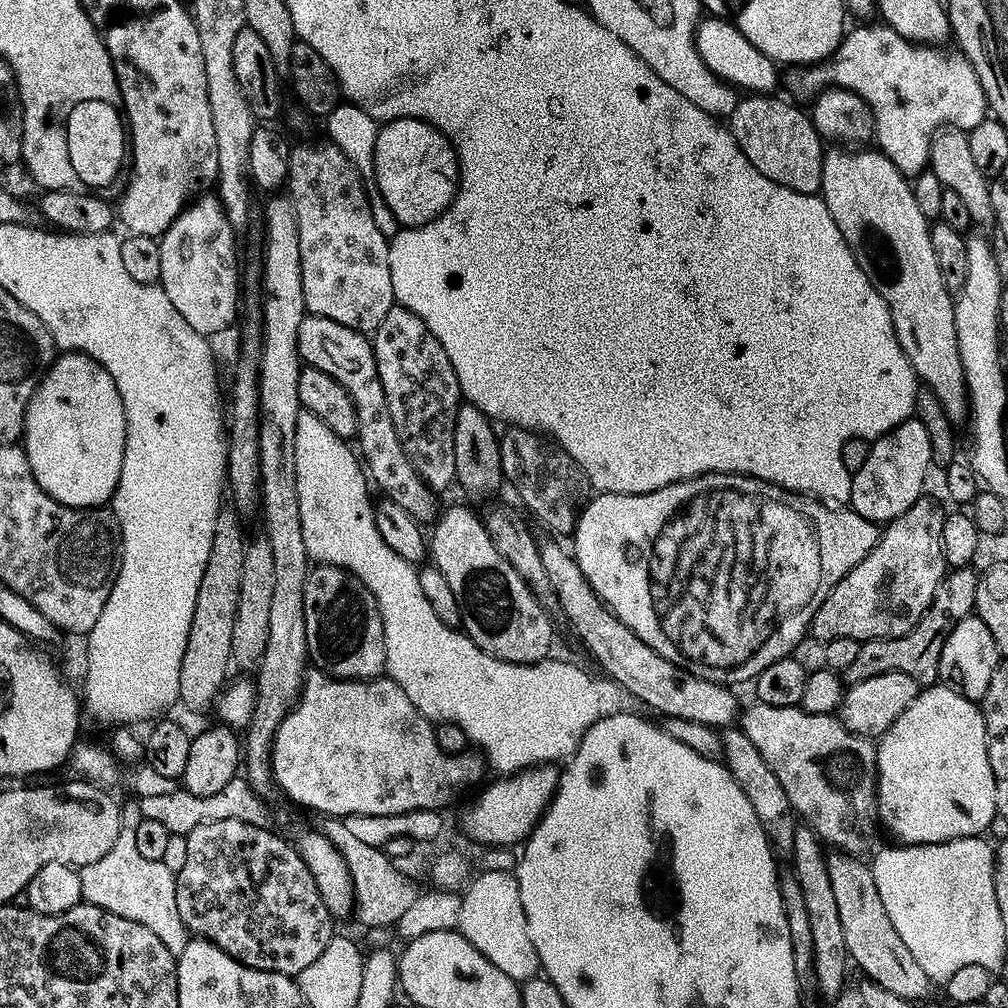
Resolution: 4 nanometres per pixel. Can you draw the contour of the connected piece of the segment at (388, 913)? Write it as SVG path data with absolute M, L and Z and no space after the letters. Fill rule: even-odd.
M328 818L323 822L324 835L328 836L333 846L340 851L350 870L350 878L356 891L355 915L357 917L360 915L361 922L369 924L372 928L384 928L387 924L399 925L414 892L414 889L408 885L407 874L396 869L397 861L389 856L387 851L369 846L354 834L350 834L350 830L346 830L343 819Z

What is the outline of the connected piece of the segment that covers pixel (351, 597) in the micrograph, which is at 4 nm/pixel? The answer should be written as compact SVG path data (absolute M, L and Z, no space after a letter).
M333 564L313 567L306 578L306 642L311 663L338 680L374 680L385 671L382 614L374 594L357 578Z

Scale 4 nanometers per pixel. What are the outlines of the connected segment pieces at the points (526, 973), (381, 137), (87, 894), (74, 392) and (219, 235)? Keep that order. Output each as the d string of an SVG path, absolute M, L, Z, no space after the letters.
M481 871L479 875L476 881L472 880L467 885L468 893L464 896L464 925L462 925L464 937L511 980L517 982L530 980L541 971L540 959L534 950L534 942L530 942L530 930L526 930L526 914L522 910L522 898L516 877L510 872Z
M403 116L379 125L374 142L374 178L397 225L417 228L438 219L459 189L460 165L448 137L427 120Z
M125 803L121 807L120 833L114 846L110 846L110 850L106 850L98 862L90 862L79 869L82 900L110 914L118 914L118 918L130 918L130 922L138 922L146 926L146 930L154 930L154 934L166 942L172 955L179 958L182 950L186 950L190 933L178 914L176 872L168 869L164 860L151 861L141 855L135 838L140 820L139 803Z
M79 350L57 355L48 372L41 379L24 419L22 447L30 462L30 470L58 502L71 508L98 508L111 501L122 474L122 454L126 446L126 414L114 378L94 358Z
M204 194L197 197L180 212L159 239L160 243L160 278L159 285L166 294L175 310L189 323L190 328L203 336L215 337L224 331L240 312L238 296L242 290L240 265L238 266L238 250L236 248L236 228L230 223L224 207L217 195Z

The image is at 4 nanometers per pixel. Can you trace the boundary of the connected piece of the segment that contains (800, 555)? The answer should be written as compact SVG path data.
M707 472L705 476L695 476L689 480L679 480L670 488L650 490L646 494L622 494L621 492L601 492L593 495L580 510L576 519L576 531L571 533L571 551L576 557L582 574L590 582L592 589L599 594L609 612L615 614L620 621L646 646L650 646L662 658L682 666L690 674L698 678L706 678L715 684L737 686L755 681L771 663L787 657L788 634L786 626L796 622L817 606L816 592L820 584L831 586L836 584L846 573L854 570L870 550L882 539L881 529L877 521L862 518L858 513L844 506L829 506L811 496L797 495L790 498L789 493L779 488L777 484L770 484L758 478L739 476L736 472Z

